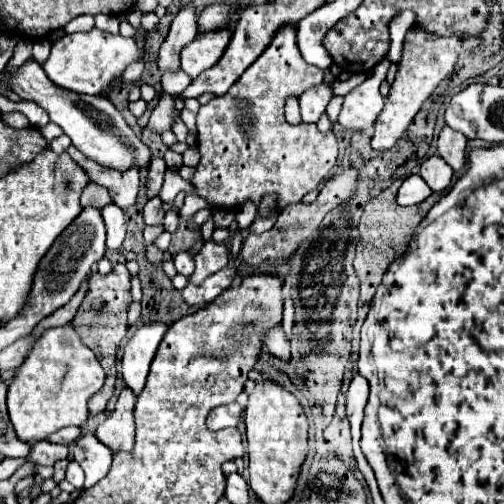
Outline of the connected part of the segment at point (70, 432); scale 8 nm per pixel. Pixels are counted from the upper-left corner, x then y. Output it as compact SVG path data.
M65 427L65 429L61 429L61 431L55 431L55 433L49 437L49 441L61 443L61 445L73 445L73 443L79 439L79 435L81 435L81 429L79 429L79 427Z

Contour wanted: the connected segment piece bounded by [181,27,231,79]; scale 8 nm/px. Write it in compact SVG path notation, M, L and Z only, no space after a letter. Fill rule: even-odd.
M225 27L225 31L207 31L197 35L197 39L181 51L181 69L195 79L201 71L213 67L229 45L229 35L229 27Z

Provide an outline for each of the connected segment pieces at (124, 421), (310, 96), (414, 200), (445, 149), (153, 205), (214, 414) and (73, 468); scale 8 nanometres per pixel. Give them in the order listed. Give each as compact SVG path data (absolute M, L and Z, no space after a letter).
M125 387L117 399L115 411L103 421L95 435L105 443L111 451L131 451L135 445L135 421L133 421L133 407L137 397L129 387Z
M327 83L309 87L301 97L301 117L305 123L317 123L319 117L325 113L327 103L331 101L331 89Z
M411 175L403 181L399 193L397 193L397 203L403 207L409 205L419 205L423 203L433 191L427 187L427 183L419 175Z
M451 127L441 129L437 139L437 151L451 165L453 171L459 171L465 165L465 147L467 147L465 135L453 131Z
M159 197L149 199L145 209L143 209L145 225L159 225L159 227L163 227L163 217L165 217L165 213L161 209L161 199Z
M236 402L221 405L210 411L206 424L212 431L226 427L236 427L242 419L243 409Z
M69 461L69 467L67 467L67 477L65 477L71 485L75 485L75 489L83 489L83 471L81 467L75 463L75 461Z

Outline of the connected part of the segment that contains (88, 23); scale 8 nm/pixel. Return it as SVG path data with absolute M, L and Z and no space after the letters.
M83 15L83 17L77 17L73 19L67 27L65 27L65 33L75 33L75 31L91 31L95 27L93 23L93 17L89 15Z

